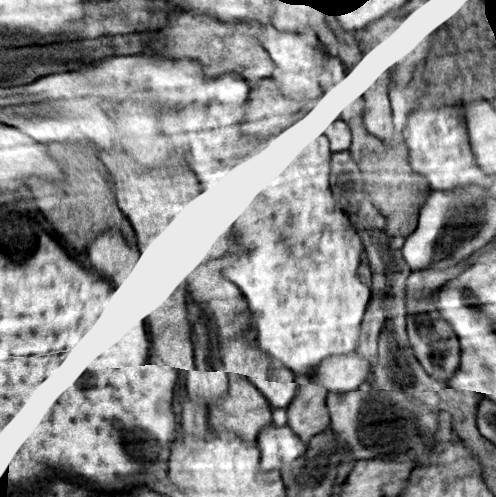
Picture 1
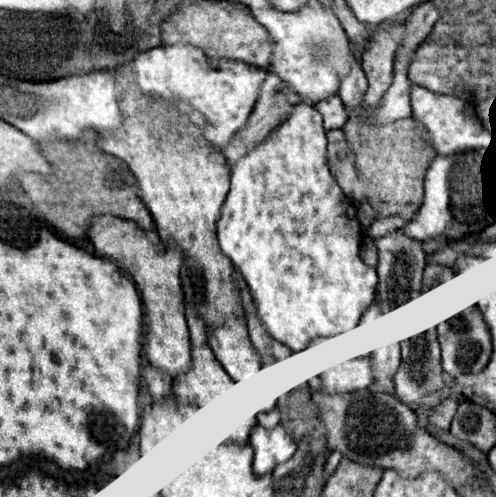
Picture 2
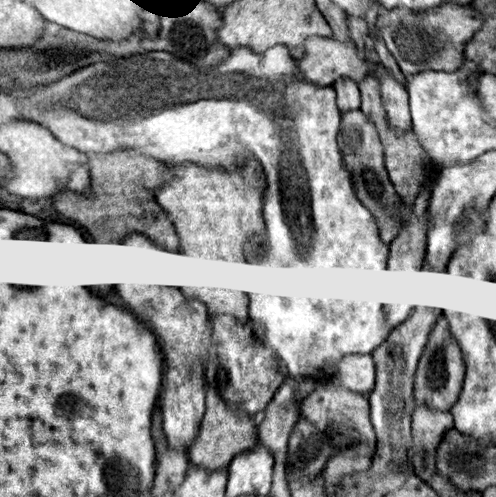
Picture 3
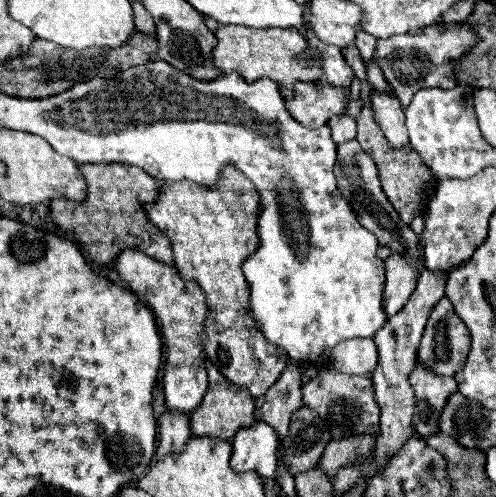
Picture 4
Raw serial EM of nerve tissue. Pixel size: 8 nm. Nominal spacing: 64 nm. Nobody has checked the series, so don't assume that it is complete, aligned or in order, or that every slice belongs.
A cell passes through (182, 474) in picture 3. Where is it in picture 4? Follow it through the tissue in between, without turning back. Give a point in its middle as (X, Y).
(175, 430)

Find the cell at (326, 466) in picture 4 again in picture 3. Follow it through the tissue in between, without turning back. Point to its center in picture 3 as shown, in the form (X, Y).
(358, 457)

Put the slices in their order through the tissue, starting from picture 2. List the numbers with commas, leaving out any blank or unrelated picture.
2, 1, 4, 3

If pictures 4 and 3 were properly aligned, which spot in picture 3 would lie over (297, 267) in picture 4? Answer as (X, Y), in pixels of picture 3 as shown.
(299, 252)

